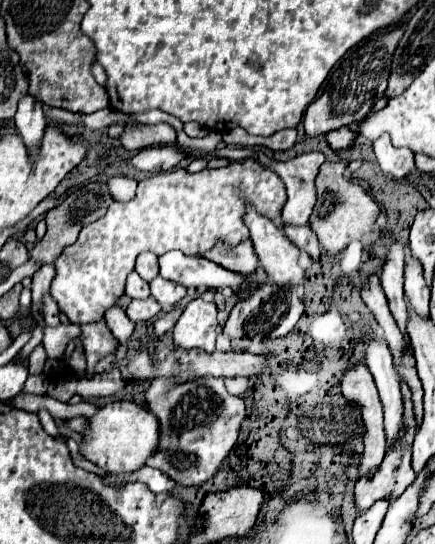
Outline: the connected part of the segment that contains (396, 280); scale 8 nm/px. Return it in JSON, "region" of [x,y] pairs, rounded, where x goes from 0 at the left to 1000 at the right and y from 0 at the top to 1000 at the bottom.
{"region":[[[903,445],[894,452],[894,467],[885,474],[880,496],[876,496],[876,522],[885,533],[885,544],[894,551],[894,570],[908,585],[908,592],[917,592],[917,603],[931,610],[931,588],[940,577],[936,555],[931,555],[931,540],[926,540],[926,449]]]}

